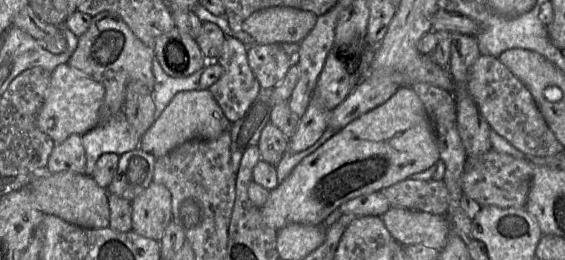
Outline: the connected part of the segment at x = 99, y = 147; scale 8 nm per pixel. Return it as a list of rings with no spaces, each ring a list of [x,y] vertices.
[[[123,111],[102,120],[95,128],[81,136],[86,155],[85,175],[93,174],[99,157],[105,153],[119,156],[139,148],[140,138],[129,124]]]

